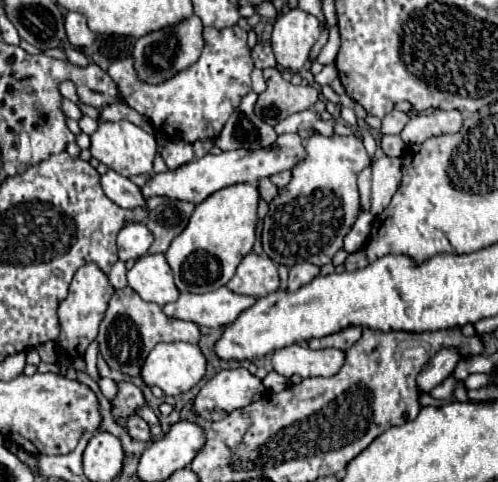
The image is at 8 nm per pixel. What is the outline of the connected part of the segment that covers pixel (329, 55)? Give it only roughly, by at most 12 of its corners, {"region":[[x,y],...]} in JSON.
{"region":[[330,27],[328,43],[318,55],[322,65],[334,63],[340,49],[338,27]]}

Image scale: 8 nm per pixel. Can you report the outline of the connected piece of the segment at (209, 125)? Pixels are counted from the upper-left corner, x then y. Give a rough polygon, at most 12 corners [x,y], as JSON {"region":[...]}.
{"region":[[206,27],[198,63],[160,85],[108,73],[170,139],[216,139],[254,65],[246,31]]}

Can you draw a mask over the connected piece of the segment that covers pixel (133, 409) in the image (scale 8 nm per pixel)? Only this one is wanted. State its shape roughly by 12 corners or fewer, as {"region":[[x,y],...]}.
{"region":[[116,381],[112,417],[126,427],[130,415],[144,407],[144,393],[130,381]]}

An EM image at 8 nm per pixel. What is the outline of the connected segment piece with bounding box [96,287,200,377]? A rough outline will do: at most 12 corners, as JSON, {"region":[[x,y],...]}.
{"region":[[130,287],[112,295],[96,341],[110,369],[140,377],[156,343],[198,343]]}

